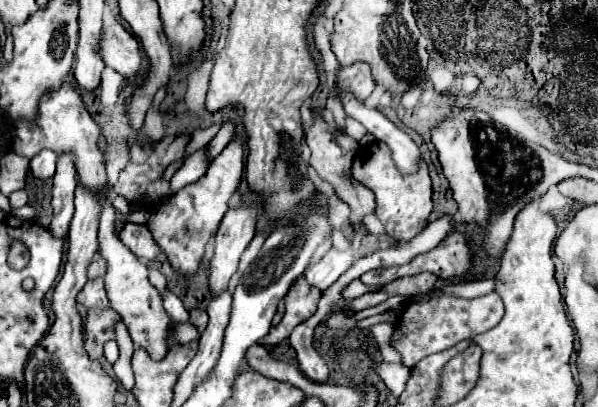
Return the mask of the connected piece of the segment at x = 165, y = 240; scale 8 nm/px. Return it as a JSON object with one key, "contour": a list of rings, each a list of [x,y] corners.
{"contour":[[[234,137],[224,147],[224,151],[216,159],[212,159],[204,177],[200,177],[196,183],[182,187],[178,193],[174,193],[174,199],[170,199],[168,207],[158,207],[158,211],[154,211],[152,217],[148,219],[146,225],[154,241],[168,255],[172,267],[176,267],[182,275],[190,275],[198,269],[204,257],[204,247],[212,237],[214,229],[218,227],[218,223],[222,221],[224,213],[228,211],[228,201],[234,195],[236,187],[240,185],[242,173],[244,173],[244,141],[242,137]]]}

